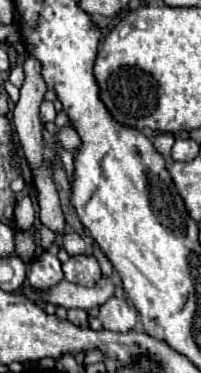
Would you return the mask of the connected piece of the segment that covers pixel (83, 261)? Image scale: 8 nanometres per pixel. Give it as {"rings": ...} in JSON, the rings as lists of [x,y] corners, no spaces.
{"rings":[[[75,255],[63,263],[65,279],[77,285],[93,287],[101,279],[101,267],[95,255]]]}

